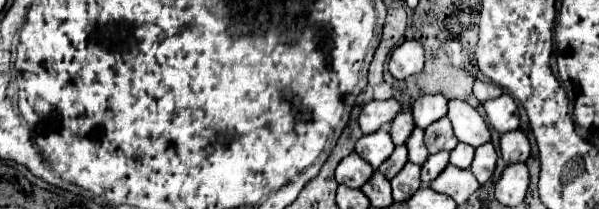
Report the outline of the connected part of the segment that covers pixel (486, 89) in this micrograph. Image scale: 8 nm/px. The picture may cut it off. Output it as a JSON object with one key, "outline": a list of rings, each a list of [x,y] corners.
{"outline":[[[476,79],[474,83],[474,97],[482,103],[482,101],[488,101],[492,97],[500,97],[502,95],[502,87],[494,85],[494,83],[486,83],[486,81],[480,81]]]}

